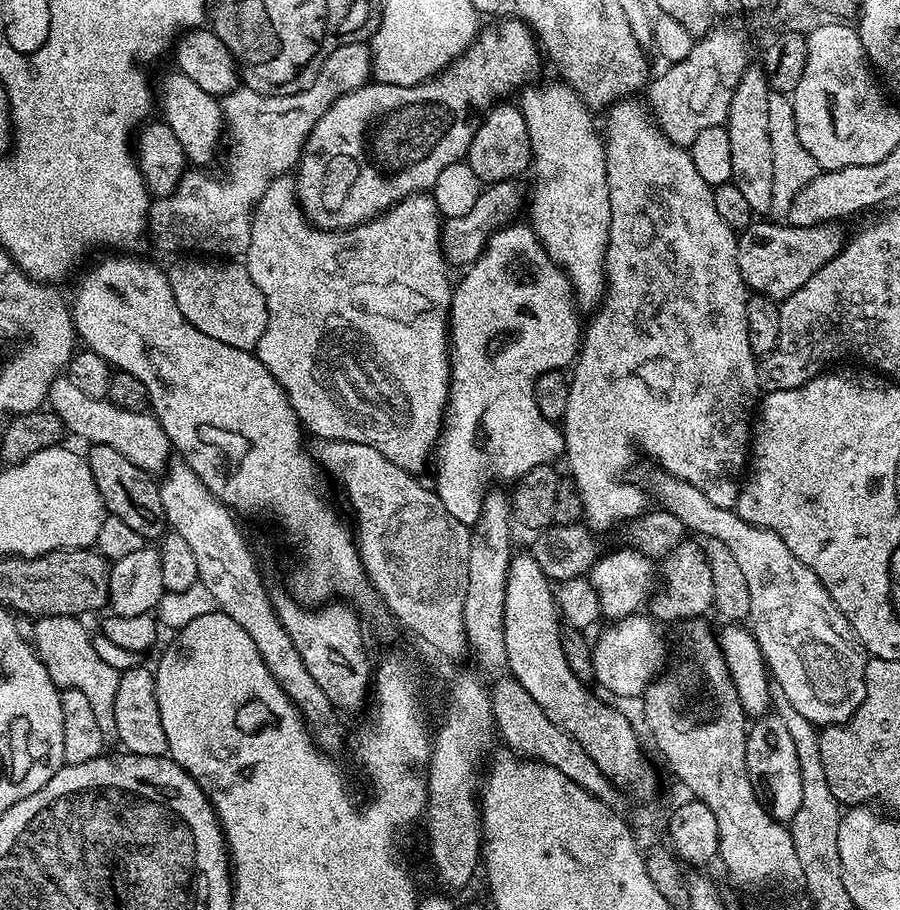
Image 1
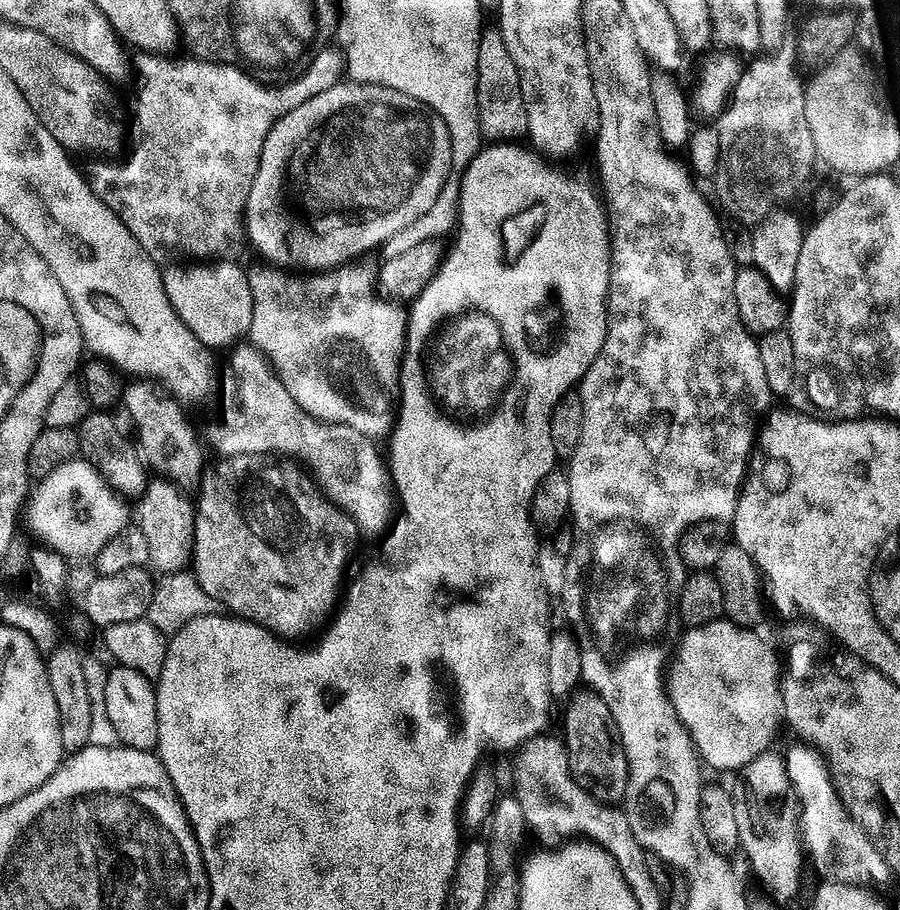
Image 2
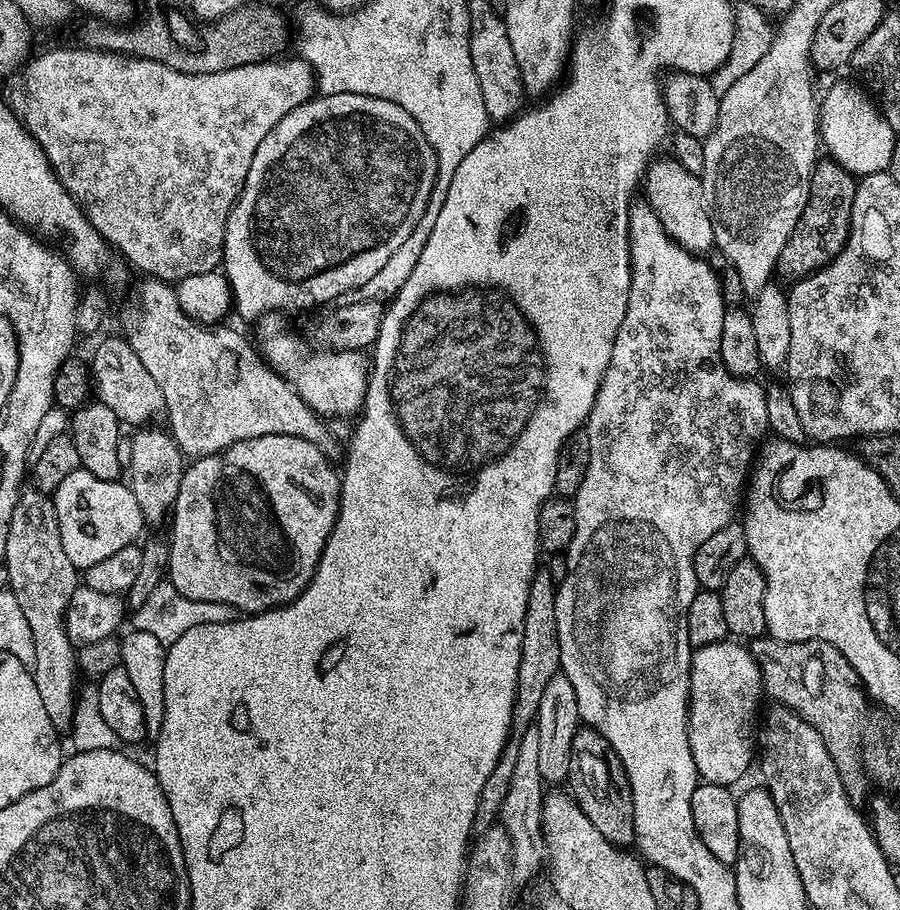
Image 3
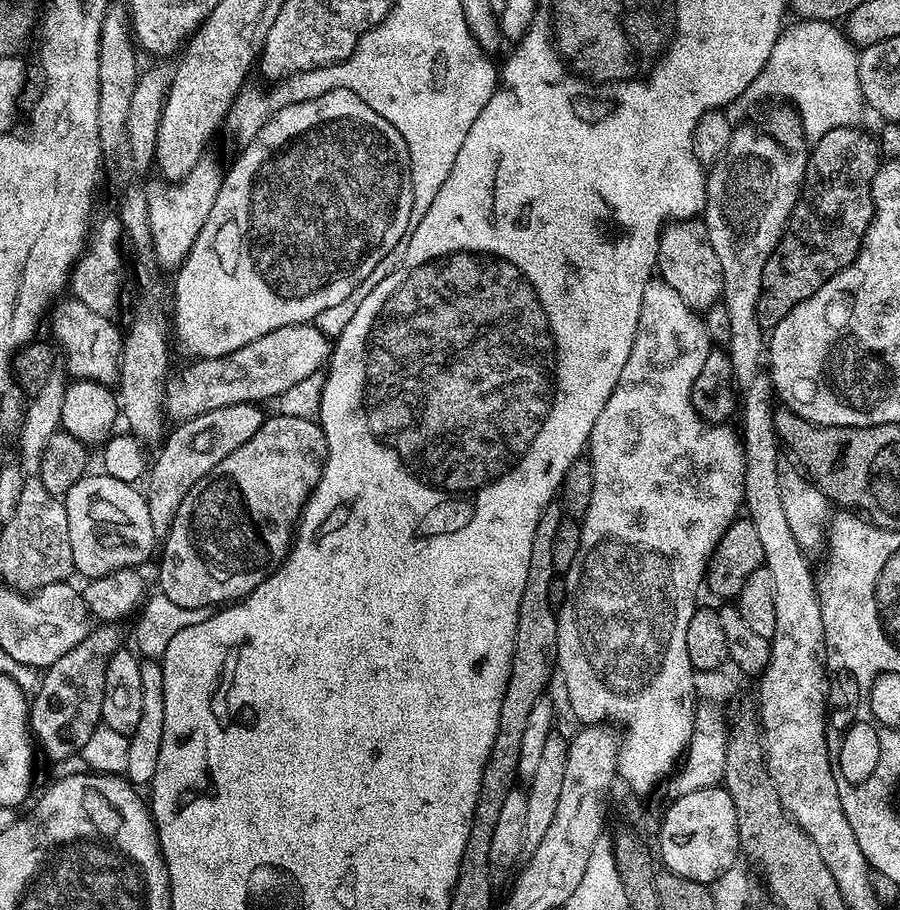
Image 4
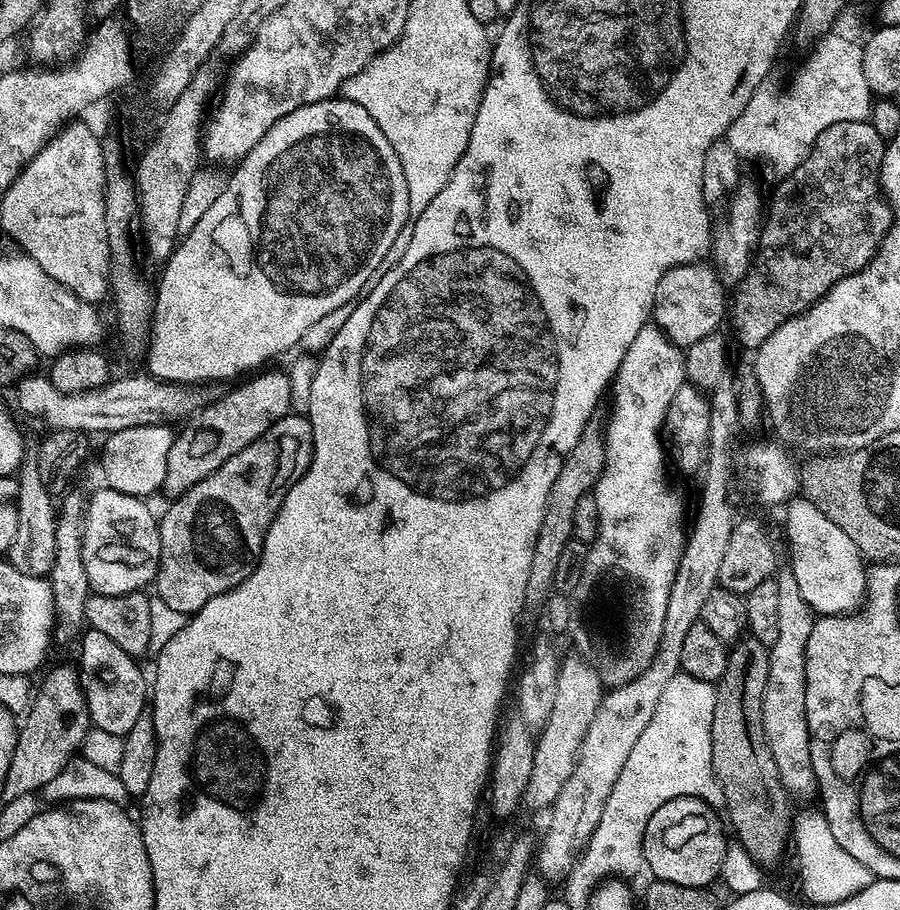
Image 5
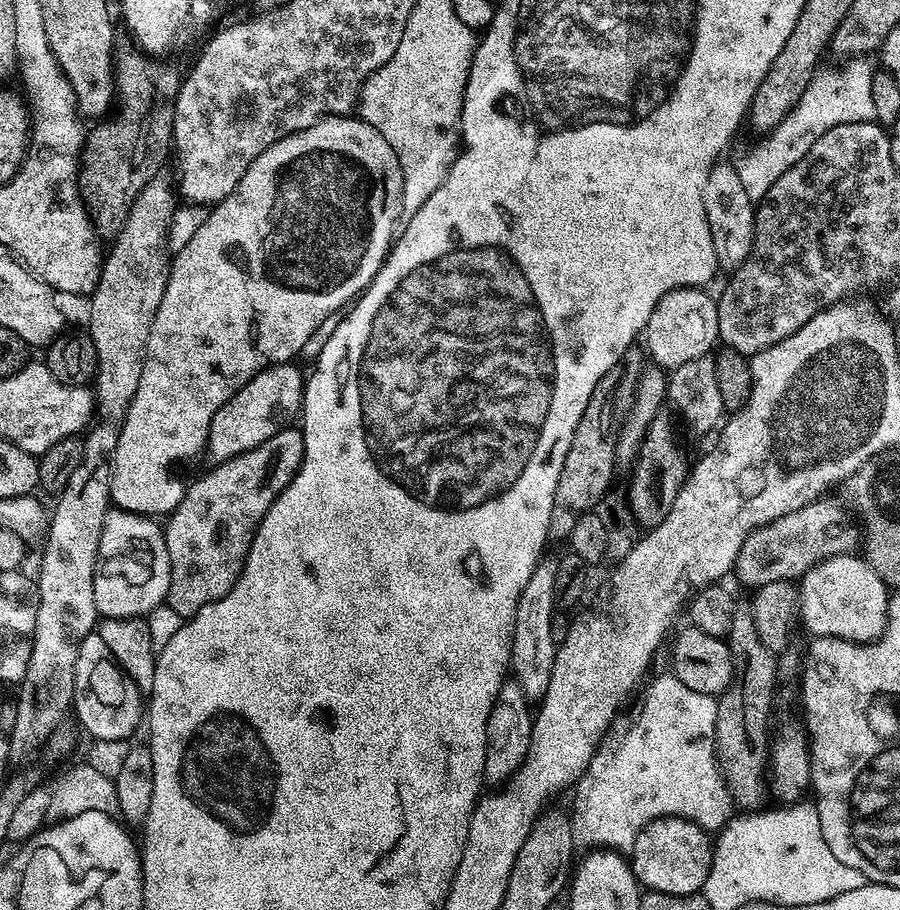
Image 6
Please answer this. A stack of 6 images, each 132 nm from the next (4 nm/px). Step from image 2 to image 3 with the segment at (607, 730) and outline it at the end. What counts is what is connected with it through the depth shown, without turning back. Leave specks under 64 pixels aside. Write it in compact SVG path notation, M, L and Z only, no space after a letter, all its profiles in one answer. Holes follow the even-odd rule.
M582 726L570 742L570 770L566 784L576 805L582 814L586 814L586 818L590 818L590 822L594 822L602 838L617 846L635 845L634 798L626 770L606 738L590 727Z

